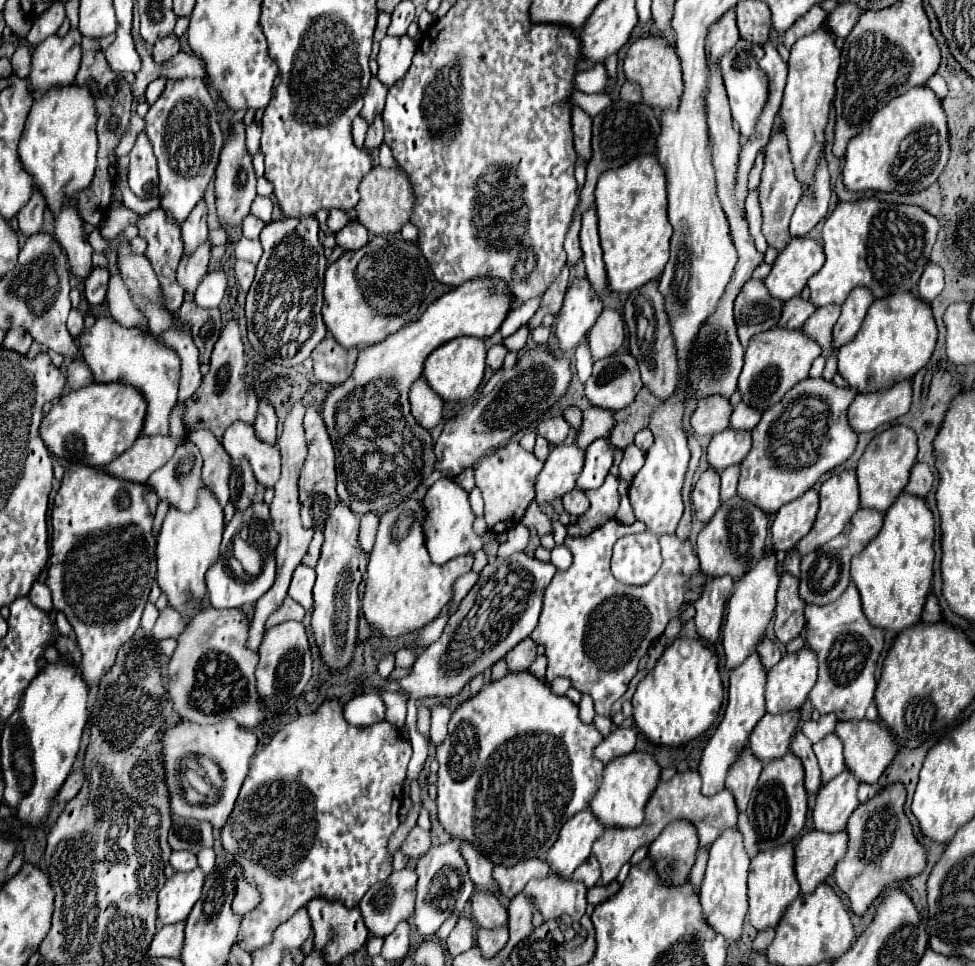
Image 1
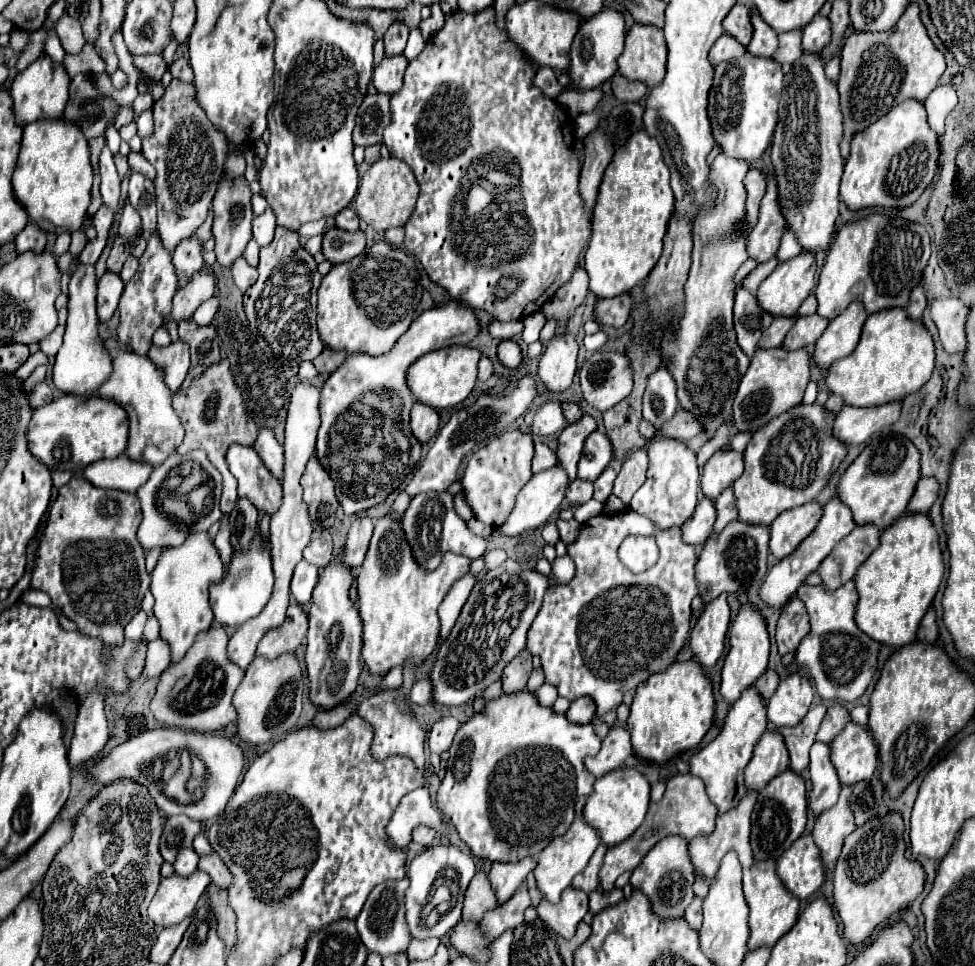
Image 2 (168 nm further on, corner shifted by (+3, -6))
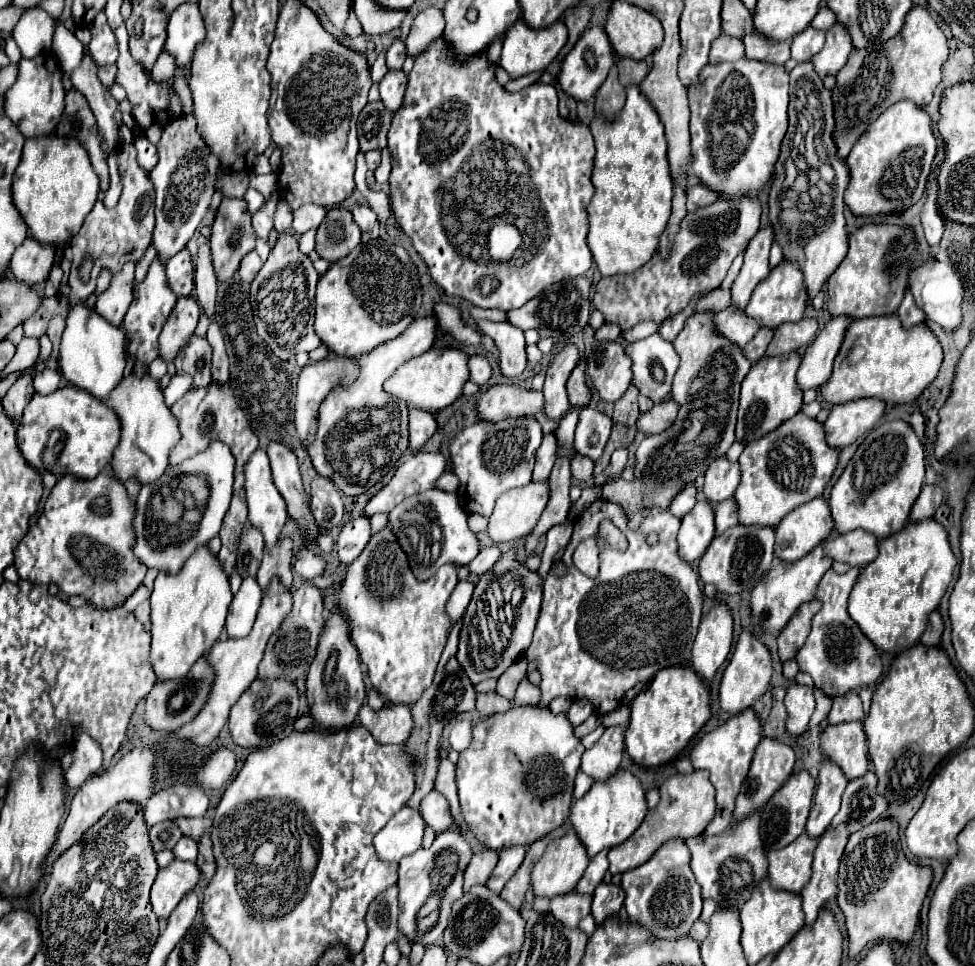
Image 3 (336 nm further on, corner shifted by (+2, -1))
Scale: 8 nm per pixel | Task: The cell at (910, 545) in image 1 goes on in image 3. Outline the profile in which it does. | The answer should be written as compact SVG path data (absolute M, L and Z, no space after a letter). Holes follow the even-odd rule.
M923 519L923 523L907 523L907 527L899 531L899 535L891 535L891 539L881 541L879 557L871 565L861 569L861 575L849 597L849 615L861 627L861 631L875 643L877 649L894 654L906 650L907 647L915 645L923 635L927 627L927 615L937 609L939 599L951 583L955 565L957 561L951 553L947 531L943 529L943 525L933 519Z

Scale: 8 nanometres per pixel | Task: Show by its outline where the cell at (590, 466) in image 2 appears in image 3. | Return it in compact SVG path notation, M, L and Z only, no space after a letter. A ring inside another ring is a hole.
M583 407L575 429L575 451L597 461L609 441L611 425L611 419L603 413L591 407Z

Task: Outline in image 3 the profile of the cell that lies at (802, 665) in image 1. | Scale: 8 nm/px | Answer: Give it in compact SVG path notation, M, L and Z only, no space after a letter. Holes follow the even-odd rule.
M791 685L785 693L785 707L787 707L787 731L791 737L799 737L805 733L807 723L815 711L813 689L805 685Z

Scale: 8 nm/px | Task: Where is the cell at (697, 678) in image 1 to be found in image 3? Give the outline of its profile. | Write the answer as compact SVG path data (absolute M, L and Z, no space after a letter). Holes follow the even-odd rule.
M671 665L655 673L653 681L631 701L631 721L625 731L629 757L643 767L673 761L711 717L711 695L703 679L687 665Z

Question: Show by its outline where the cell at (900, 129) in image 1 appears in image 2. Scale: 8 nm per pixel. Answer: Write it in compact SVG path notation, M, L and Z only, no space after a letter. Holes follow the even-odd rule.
M904 100L874 124L870 124L866 130L858 132L858 136L854 136L850 158L846 160L840 184L842 202L850 210L874 206L906 208L914 204L920 194L932 184L932 178L938 170L938 158L938 136L926 122L924 104L918 100ZM898 156L900 164L898 168L892 168L892 162Z

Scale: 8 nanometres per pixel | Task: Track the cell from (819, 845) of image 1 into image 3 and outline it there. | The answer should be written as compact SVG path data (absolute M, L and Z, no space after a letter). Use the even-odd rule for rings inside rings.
M803 833L787 847L767 855L769 881L773 889L799 893L807 885L807 879L811 879L811 855L815 851L815 843L815 837Z

